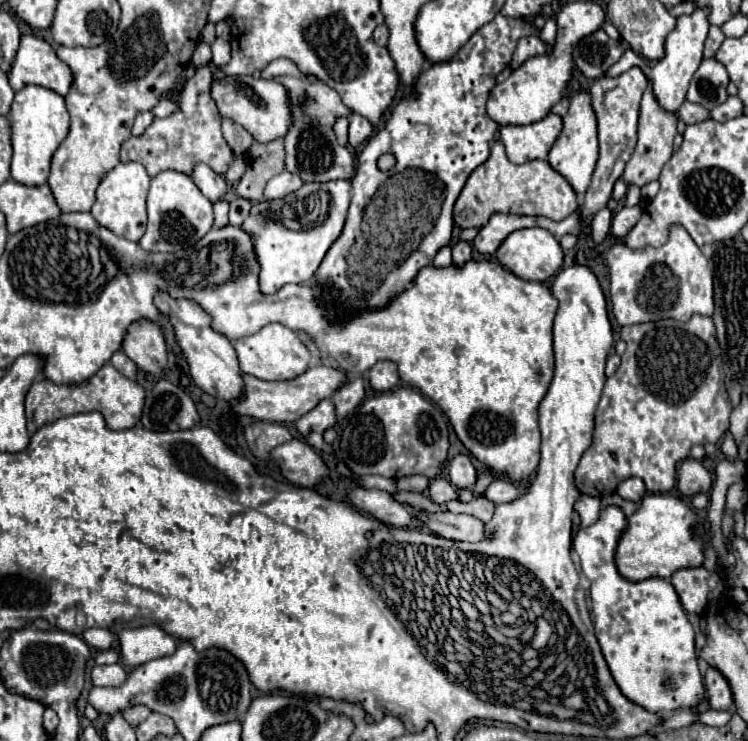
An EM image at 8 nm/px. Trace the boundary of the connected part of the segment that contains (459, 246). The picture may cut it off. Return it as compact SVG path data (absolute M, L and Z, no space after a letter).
M458 241L454 247L452 247L452 263L456 265L462 265L466 263L470 257L472 257L472 243L468 241Z

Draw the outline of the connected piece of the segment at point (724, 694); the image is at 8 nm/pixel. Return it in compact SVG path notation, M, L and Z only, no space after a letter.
M709 667L705 674L705 688L710 709L726 711L732 707L732 691L728 681L722 677L722 673L713 667Z

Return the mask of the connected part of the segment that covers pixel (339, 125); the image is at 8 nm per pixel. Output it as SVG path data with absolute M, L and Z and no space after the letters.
M338 117L334 123L334 133L340 145L348 145L348 117Z

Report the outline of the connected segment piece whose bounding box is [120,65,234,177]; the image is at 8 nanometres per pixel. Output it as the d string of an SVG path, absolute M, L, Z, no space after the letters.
M208 65L196 69L194 77L190 77L178 97L178 109L160 119L154 117L152 125L146 129L146 133L138 137L130 137L120 151L122 163L142 163L150 177L156 177L158 173L166 169L174 169L186 175L192 175L196 163L210 165L218 175L224 175L226 169L230 169L230 157L234 157L232 149L228 147L222 131L220 131L220 113L214 105L214 99L210 97L210 85L212 85L212 71Z

